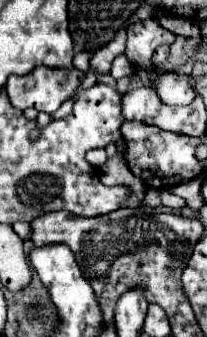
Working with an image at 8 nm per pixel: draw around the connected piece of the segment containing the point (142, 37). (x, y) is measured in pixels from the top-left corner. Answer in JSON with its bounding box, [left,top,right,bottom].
[126,20,174,70]

